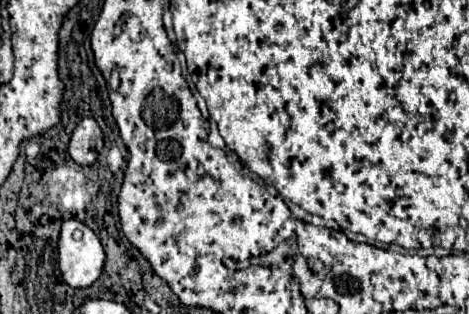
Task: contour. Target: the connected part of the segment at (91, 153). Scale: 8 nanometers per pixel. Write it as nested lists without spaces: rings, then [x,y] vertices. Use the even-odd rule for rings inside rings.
[[[83,118],[71,134],[69,148],[67,148],[69,156],[77,164],[87,166],[97,160],[101,148],[103,148],[103,134],[101,134],[97,122],[93,118]]]

